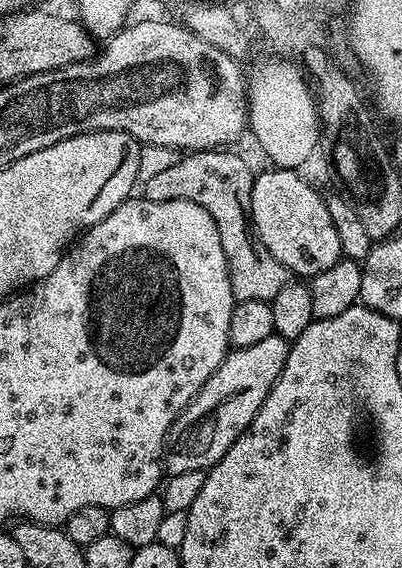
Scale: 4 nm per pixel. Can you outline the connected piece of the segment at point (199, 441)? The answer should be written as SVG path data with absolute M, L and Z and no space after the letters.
M276 333L269 334L265 340L260 340L260 344L231 349L220 364L220 368L216 368L216 372L208 376L204 388L196 392L194 399L180 411L178 419L172 424L170 437L166 439L165 473L171 476L193 470L207 471L211 466L215 466L224 456L224 452L228 452L228 448L232 448L234 441L252 424L260 404L264 404L268 392L276 384L289 351L287 339L281 338Z

